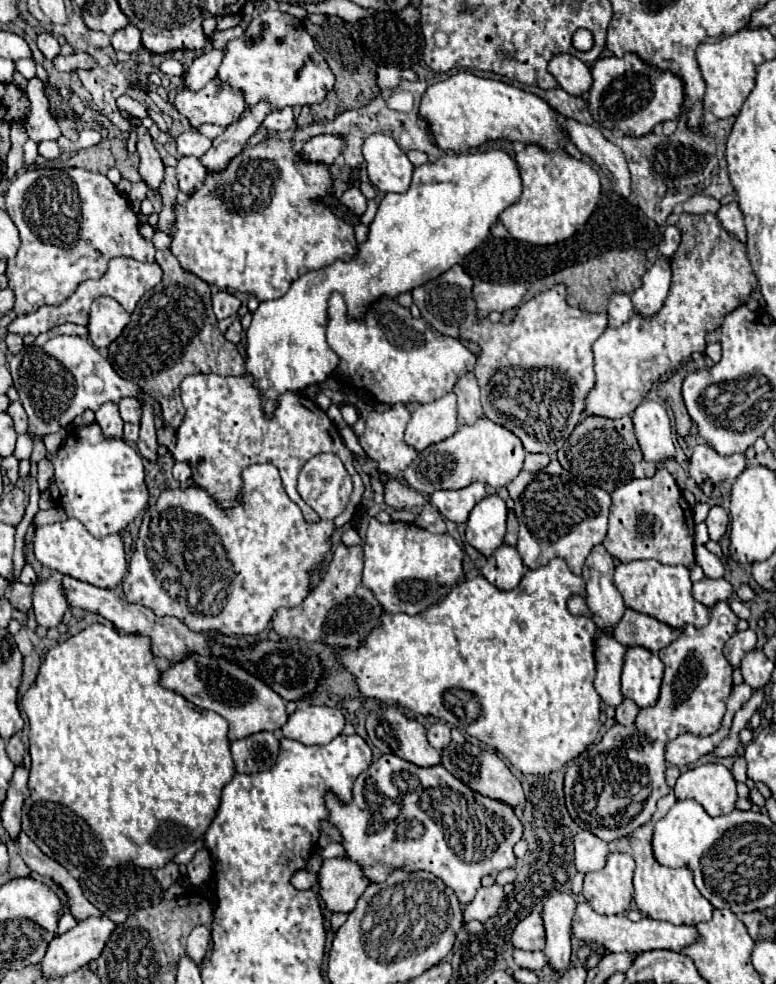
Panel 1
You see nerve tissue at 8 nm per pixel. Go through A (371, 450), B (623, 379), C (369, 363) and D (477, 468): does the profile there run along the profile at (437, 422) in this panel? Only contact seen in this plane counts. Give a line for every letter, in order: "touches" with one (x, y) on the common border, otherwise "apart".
A: touches (404, 432)
B: apart
C: touches (431, 401)
D: touches (439, 441)

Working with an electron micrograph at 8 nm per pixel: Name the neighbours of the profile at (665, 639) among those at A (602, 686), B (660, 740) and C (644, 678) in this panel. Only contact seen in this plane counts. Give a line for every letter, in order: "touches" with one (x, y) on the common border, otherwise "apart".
A: touches (618, 641)
B: touches (670, 642)
C: touches (642, 647)

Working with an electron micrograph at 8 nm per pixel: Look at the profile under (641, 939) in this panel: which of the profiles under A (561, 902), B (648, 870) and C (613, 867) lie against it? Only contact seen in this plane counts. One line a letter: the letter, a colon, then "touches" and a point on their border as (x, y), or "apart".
A: touches (572, 918)
B: touches (669, 921)
C: touches (601, 913)

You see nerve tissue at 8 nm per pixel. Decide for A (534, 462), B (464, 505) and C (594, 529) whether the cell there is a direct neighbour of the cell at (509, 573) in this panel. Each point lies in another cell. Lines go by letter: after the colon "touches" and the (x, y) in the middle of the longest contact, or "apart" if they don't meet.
A: apart
B: apart
C: touches (520, 557)

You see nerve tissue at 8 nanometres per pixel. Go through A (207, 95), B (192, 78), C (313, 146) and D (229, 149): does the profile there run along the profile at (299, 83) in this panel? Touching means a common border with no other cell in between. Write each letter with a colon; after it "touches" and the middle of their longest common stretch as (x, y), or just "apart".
A: touches (235, 88)
B: touches (219, 63)
C: apart
D: touches (260, 101)

